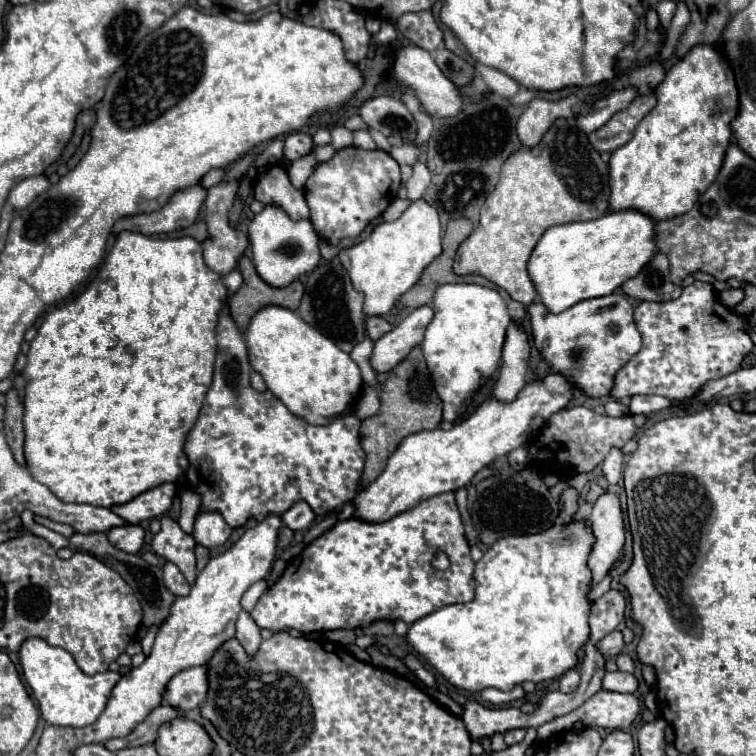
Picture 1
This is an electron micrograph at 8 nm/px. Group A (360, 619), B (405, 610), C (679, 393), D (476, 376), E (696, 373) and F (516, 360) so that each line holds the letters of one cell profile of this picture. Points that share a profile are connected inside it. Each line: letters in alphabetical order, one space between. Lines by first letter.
A B
C E
D
F

